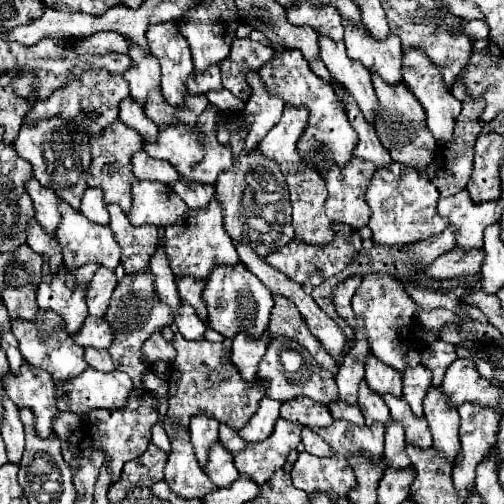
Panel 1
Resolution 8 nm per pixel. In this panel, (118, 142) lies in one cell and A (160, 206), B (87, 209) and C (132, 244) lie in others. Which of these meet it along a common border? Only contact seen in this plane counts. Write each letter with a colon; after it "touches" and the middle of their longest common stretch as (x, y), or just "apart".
A: touches (131, 196)
B: touches (102, 193)
C: touches (119, 206)

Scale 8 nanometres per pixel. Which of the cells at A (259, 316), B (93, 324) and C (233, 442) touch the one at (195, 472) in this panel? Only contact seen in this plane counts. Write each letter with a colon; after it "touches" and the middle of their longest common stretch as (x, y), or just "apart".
A: apart
B: apart
C: apart

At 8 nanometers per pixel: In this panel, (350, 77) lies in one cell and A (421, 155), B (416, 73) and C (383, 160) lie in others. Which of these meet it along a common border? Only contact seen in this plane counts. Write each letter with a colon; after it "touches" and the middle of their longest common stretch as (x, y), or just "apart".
A: touches (377, 99)
B: apart
C: touches (359, 110)

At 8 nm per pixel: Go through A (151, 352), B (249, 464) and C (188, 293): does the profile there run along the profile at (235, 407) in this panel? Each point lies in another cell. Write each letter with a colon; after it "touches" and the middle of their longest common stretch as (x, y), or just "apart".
A: touches (176, 352)
B: apart
C: apart

